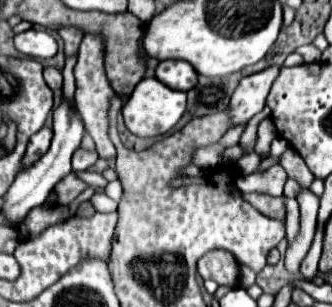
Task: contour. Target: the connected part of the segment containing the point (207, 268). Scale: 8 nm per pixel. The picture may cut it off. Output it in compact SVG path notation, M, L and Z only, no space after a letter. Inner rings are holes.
M212 250L198 260L198 274L220 286L236 288L240 282L240 264L228 250Z

